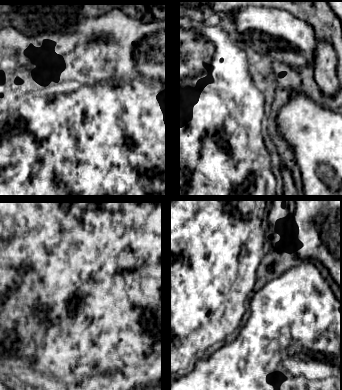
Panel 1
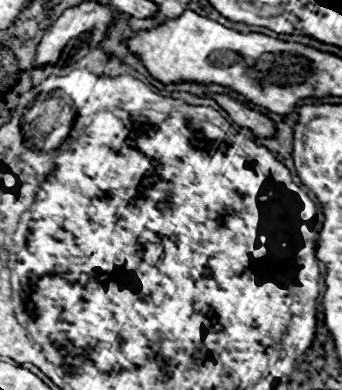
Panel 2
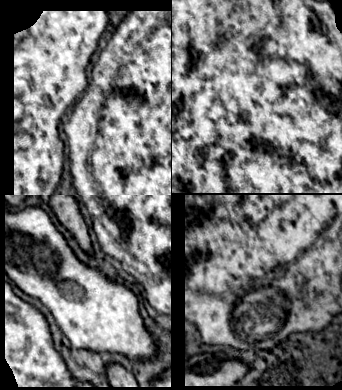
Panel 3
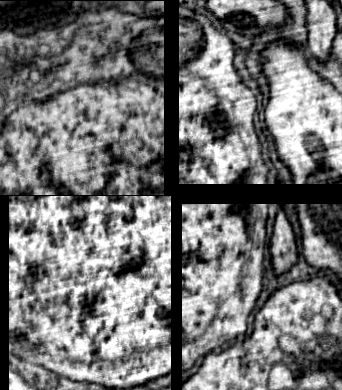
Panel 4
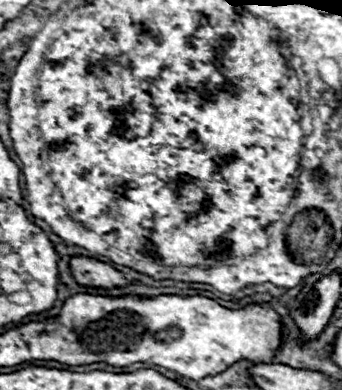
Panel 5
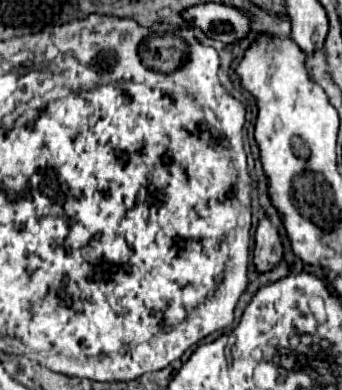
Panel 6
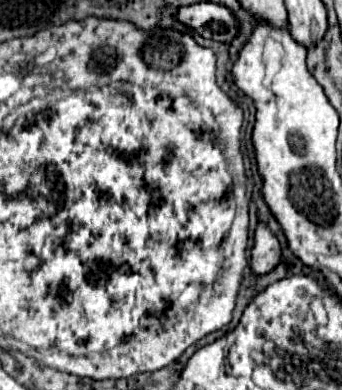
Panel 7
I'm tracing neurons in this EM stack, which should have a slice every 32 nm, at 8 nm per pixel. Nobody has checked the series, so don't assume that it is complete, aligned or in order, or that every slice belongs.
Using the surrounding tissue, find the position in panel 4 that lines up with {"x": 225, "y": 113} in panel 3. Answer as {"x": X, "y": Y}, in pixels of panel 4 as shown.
{"x": 92, "y": 237}

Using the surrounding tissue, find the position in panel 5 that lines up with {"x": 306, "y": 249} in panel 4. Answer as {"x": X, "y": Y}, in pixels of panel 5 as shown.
{"x": 88, "y": 298}

